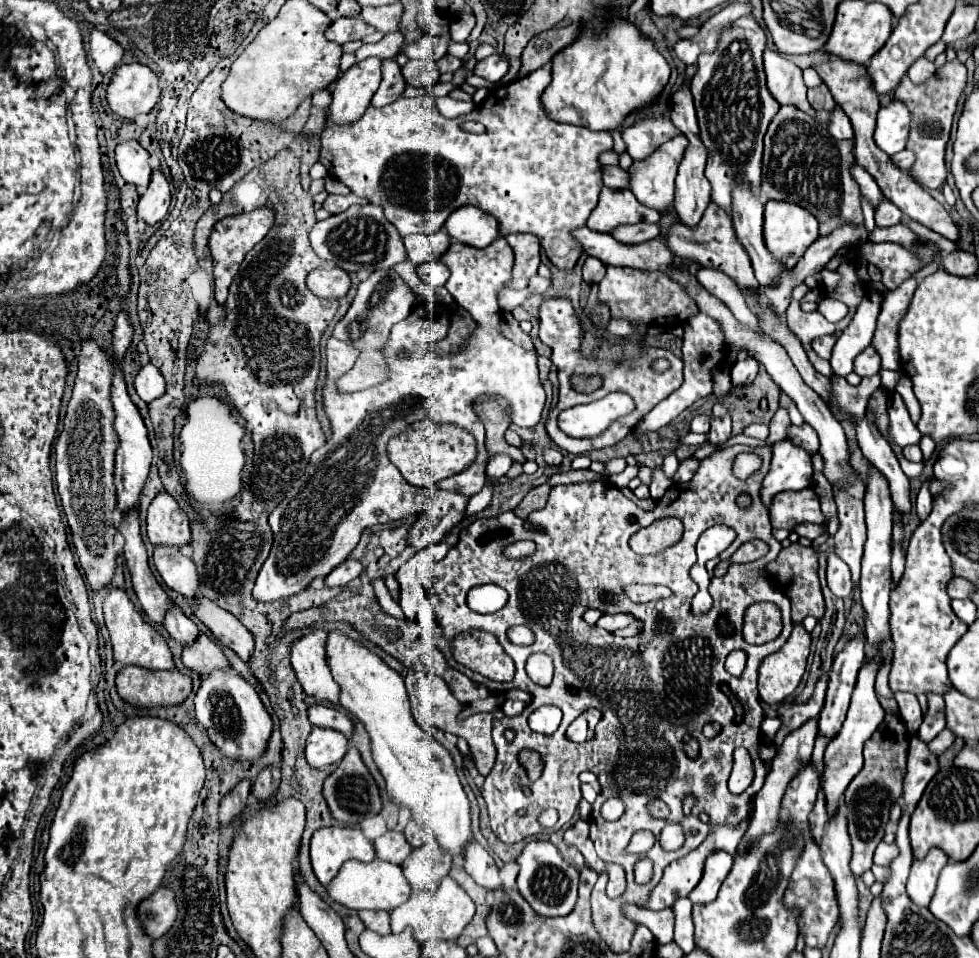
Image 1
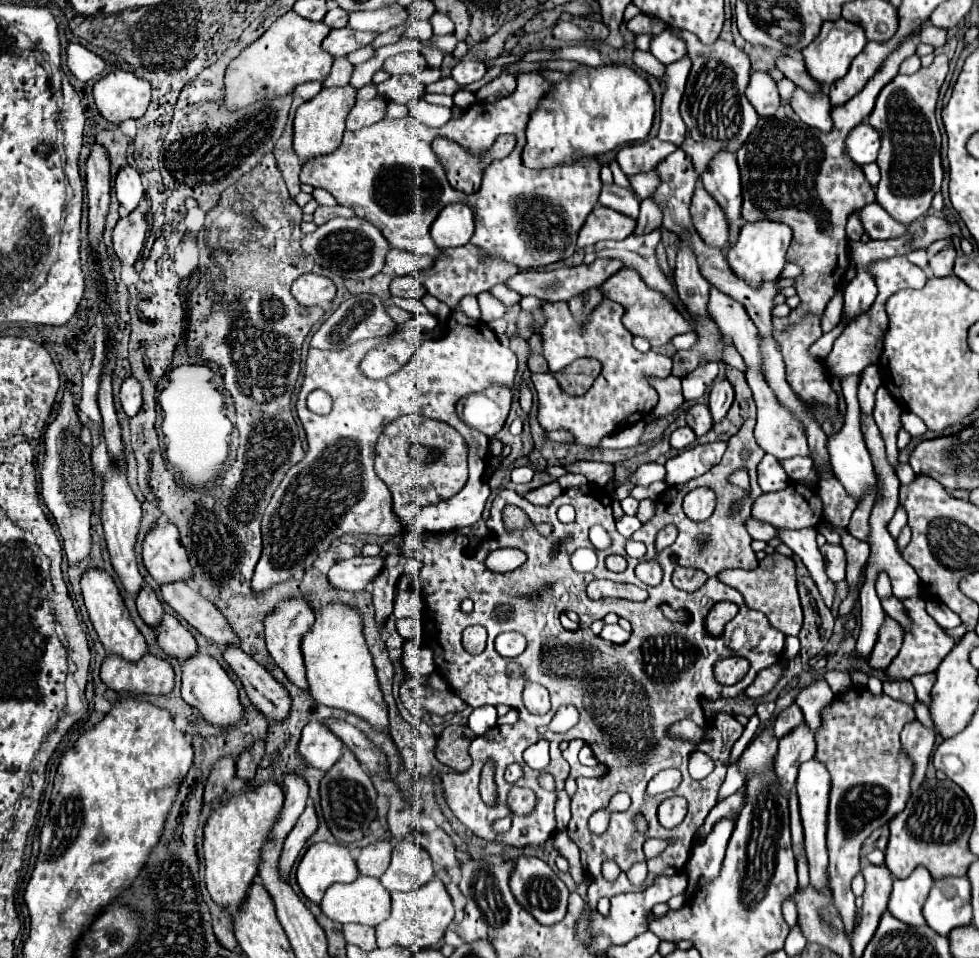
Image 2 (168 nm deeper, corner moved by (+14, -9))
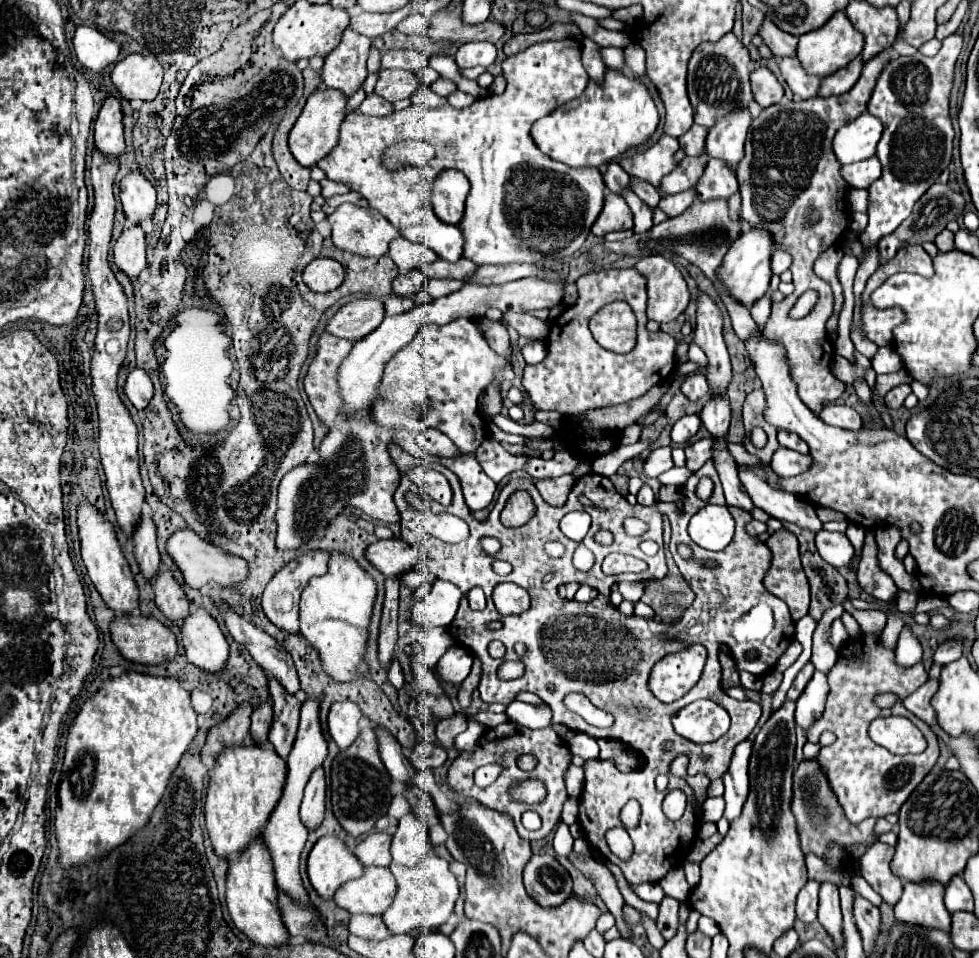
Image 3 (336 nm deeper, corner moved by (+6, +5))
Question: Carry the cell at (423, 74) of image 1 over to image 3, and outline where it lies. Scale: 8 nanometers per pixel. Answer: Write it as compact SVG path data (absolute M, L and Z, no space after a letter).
M385 69L379 73L375 93L379 93L379 97L393 103L399 99L409 99L419 85L421 81L415 73L401 71L401 69Z

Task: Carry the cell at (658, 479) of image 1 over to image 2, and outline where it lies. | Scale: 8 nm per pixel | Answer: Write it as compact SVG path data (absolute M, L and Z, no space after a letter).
M645 463L637 471L627 475L621 483L615 481L615 487L627 485L627 483L635 483L635 487L649 487L651 483L661 481L663 477L665 477L665 467L661 463Z

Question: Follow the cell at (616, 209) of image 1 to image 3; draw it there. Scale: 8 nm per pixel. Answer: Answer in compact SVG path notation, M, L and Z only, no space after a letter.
M609 193L605 197L605 205L601 215L597 217L597 221L593 223L593 235L603 237L609 231L625 231L625 229L633 229L633 215L629 205L625 203L625 199L621 195Z

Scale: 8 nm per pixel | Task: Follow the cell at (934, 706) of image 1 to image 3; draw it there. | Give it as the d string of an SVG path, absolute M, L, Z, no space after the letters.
M905 625L905 627L901 629L901 633L899 633L895 653L897 653L897 663L899 663L901 667L911 667L911 665L915 665L915 663L921 661L923 647L921 647L921 643L917 641L917 637L913 635L913 631L911 631L909 625Z

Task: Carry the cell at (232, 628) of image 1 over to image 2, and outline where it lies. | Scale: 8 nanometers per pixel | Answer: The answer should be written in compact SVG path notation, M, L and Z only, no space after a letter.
M225 645L221 647L223 659L229 663L229 667L237 673L241 679L249 699L253 705L265 713L269 723L283 721L289 713L289 693L273 679L273 675L261 667L253 657L249 657L241 647L237 645Z

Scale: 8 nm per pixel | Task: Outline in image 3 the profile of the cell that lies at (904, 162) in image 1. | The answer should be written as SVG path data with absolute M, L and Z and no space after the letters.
M877 157L843 165L841 167L841 177L853 187L853 189L867 189L877 177L881 177L881 163Z

